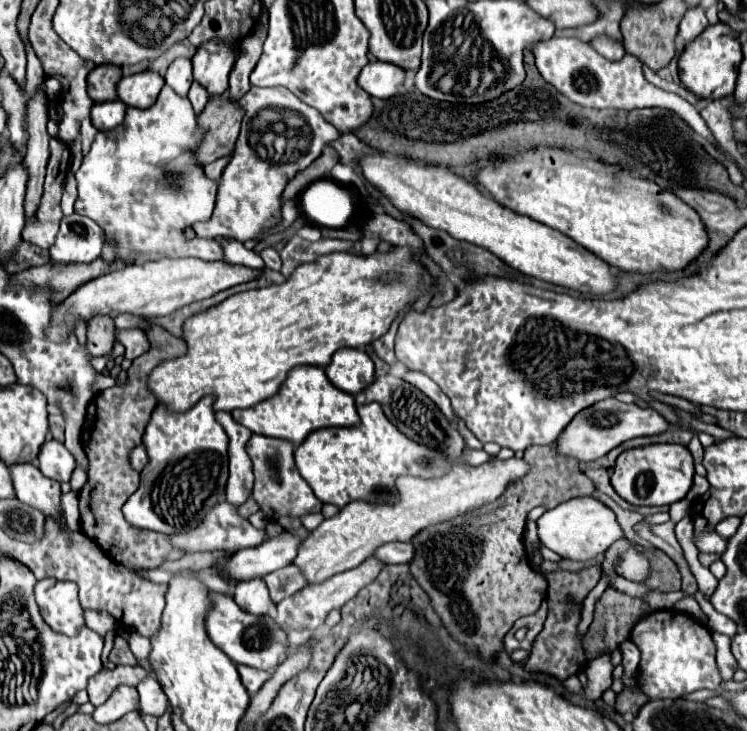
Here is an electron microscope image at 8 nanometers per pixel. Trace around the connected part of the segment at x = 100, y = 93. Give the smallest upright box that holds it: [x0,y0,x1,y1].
[87,64,121,102]

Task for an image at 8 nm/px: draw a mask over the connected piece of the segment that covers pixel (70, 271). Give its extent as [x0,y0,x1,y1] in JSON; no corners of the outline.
[15,258,109,302]

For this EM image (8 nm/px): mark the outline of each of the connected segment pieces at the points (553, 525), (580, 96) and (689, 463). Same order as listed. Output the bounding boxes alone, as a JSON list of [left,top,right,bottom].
[[539,496,623,560],[533,36,715,144],[611,444,695,506]]

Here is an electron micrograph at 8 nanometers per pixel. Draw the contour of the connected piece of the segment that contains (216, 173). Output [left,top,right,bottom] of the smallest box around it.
[205,156,229,180]

